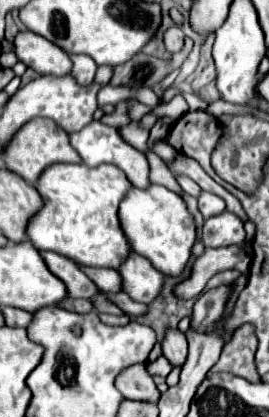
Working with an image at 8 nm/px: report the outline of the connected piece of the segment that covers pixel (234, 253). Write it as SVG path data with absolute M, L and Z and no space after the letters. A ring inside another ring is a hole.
M224 246L224 248L206 248L202 256L196 258L192 266L190 278L186 278L182 284L174 286L174 296L176 298L198 298L200 292L204 290L206 282L224 270L236 268L240 272L248 272L250 268L250 258L242 252L240 246Z

